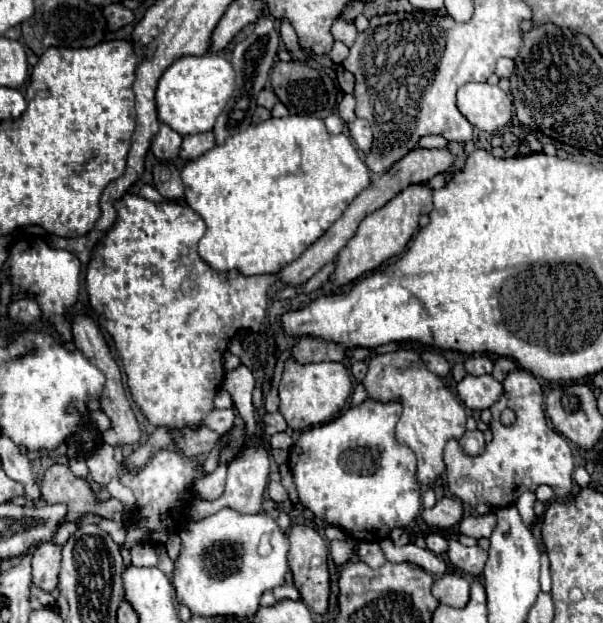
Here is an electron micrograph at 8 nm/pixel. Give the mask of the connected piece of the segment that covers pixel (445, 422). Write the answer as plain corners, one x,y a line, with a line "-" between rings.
399,350
391,354
375,354
369,360
367,376
363,378
367,396
381,402
401,400
403,414
397,422
397,442
407,444
417,456
417,480
431,484
445,470
443,448
449,438
461,438
465,432
465,408
449,392
437,374
431,374
417,352

